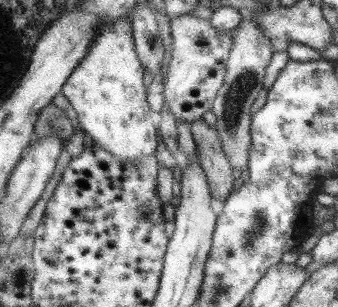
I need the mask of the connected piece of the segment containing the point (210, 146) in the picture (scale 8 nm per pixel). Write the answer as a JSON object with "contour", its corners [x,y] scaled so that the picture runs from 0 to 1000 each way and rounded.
{"contour":[[[568,391],[556,404],[571,463],[580,476],[586,531],[604,557],[615,622],[633,651],[663,658],[686,612],[683,541],[657,492],[648,450],[601,391]]]}

